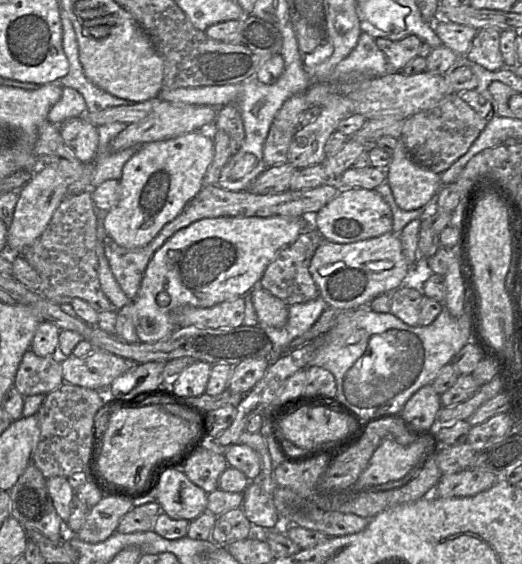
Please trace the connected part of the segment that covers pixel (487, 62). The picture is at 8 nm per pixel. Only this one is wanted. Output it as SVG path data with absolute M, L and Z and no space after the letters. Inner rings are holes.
M486 27L478 30L471 47L464 55L465 59L477 63L489 71L497 71L505 67L500 51L501 31Z

